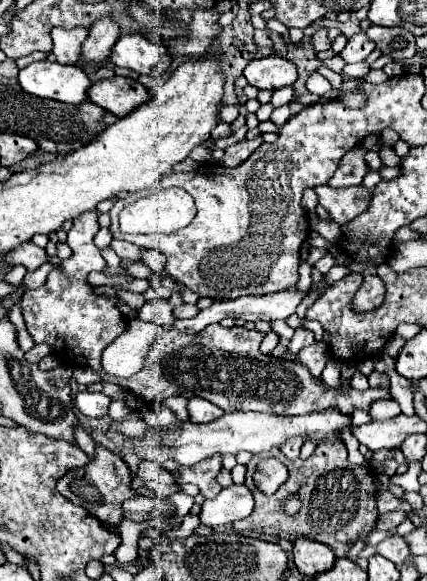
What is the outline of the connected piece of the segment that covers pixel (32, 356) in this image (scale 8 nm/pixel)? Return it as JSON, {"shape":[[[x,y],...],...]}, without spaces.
{"shape":[[[39,343],[33,349],[25,353],[25,359],[30,363],[38,363],[46,355],[53,353],[53,347],[49,343]]]}

